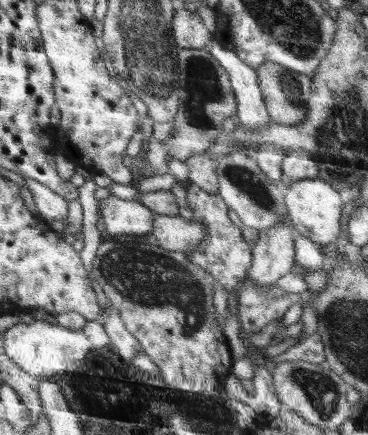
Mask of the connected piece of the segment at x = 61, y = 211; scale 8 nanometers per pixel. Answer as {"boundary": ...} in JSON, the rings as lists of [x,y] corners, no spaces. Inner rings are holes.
{"boundary":[[[25,175],[24,179],[27,182],[28,188],[33,193],[34,201],[41,211],[40,215],[42,218],[49,223],[61,221],[65,224],[65,227],[69,227],[70,201],[30,176]]]}

